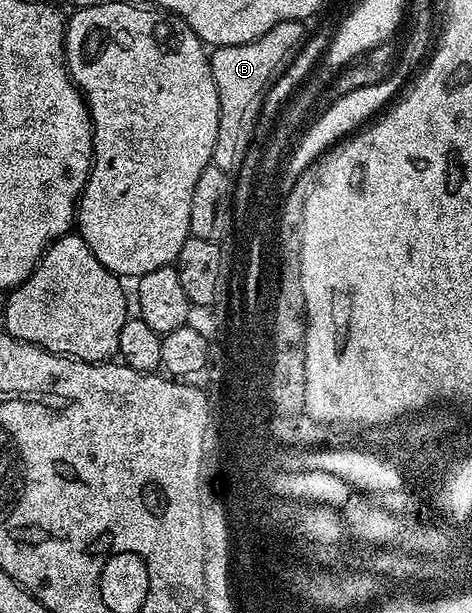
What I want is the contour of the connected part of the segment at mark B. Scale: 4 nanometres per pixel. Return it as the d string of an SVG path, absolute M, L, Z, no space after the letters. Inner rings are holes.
M287 21L270 27L266 35L241 45L221 45L210 53L214 83L218 87L220 118L218 119L218 139L214 143L212 164L222 171L235 174L247 161L247 151L252 143L256 120L260 115L267 93L272 85L294 63L304 42L310 36L310 29L305 22Z

